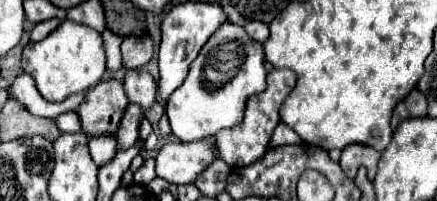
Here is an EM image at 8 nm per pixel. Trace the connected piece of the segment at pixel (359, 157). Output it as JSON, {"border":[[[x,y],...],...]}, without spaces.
{"border":[[[350,144],[350,146],[346,146],[342,150],[340,166],[342,166],[342,170],[346,172],[348,178],[354,178],[356,170],[360,166],[366,166],[368,174],[370,174],[370,180],[372,180],[374,174],[376,174],[378,160],[380,160],[380,152],[378,150],[366,146],[366,144]]]}

